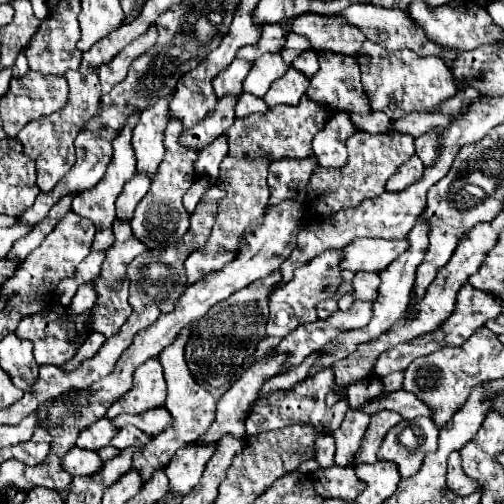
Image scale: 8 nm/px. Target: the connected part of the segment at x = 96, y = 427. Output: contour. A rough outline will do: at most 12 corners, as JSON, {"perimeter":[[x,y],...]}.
{"perimeter":[[104,416],[80,432],[76,446],[108,446],[118,428]]}

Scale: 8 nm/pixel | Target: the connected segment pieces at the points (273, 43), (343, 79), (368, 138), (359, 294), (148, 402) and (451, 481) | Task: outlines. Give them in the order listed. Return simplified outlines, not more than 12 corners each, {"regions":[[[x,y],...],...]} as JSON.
{"regions":[[[266,24],[256,44],[238,50],[236,58],[254,58],[282,50],[286,32],[278,24]],[[318,52],[306,96],[330,110],[370,114],[358,60]],[[356,132],[342,168],[318,166],[304,206],[330,216],[384,192],[410,134]],[[358,272],[352,280],[358,300],[374,300],[378,274]],[[158,358],[134,370],[134,386],[108,408],[142,414],[164,406],[166,382]],[[460,452],[448,458],[446,484],[458,496],[478,492],[478,484],[462,472]]]}

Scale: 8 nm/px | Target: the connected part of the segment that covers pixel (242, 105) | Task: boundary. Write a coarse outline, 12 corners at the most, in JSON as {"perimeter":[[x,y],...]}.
{"perimeter":[[248,92],[238,96],[236,116],[250,116],[266,112],[262,98]]}

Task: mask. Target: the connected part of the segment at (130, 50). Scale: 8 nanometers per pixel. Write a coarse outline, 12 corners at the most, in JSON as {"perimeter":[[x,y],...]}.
{"perimeter":[[158,28],[142,36],[100,66],[102,94],[122,82],[130,64],[154,46]]}

